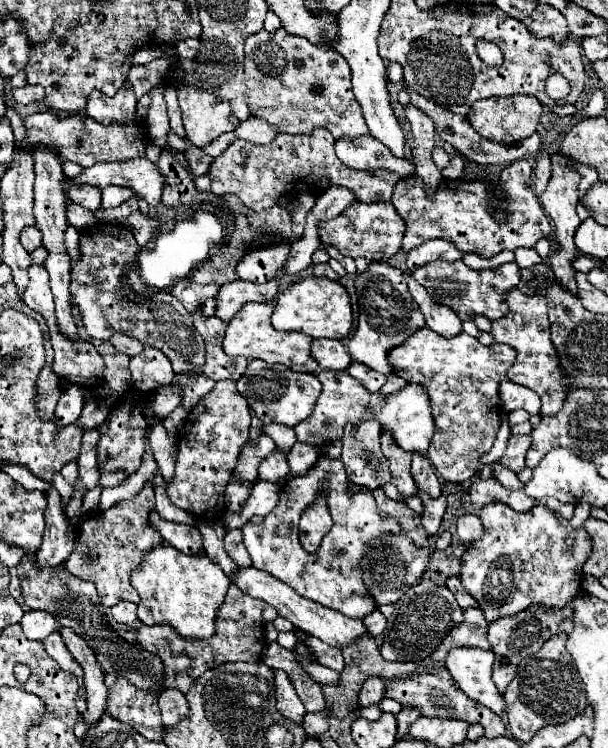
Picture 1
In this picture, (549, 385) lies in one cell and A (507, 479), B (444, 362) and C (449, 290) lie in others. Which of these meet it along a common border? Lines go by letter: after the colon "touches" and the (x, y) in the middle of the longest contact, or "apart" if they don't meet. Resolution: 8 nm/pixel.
A: apart
B: touches (516, 354)
C: touches (505, 303)

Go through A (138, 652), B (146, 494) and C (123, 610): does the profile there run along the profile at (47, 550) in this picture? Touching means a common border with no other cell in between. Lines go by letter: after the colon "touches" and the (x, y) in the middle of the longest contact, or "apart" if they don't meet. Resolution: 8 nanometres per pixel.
A: touches (42, 567)
B: touches (72, 545)
C: apart

